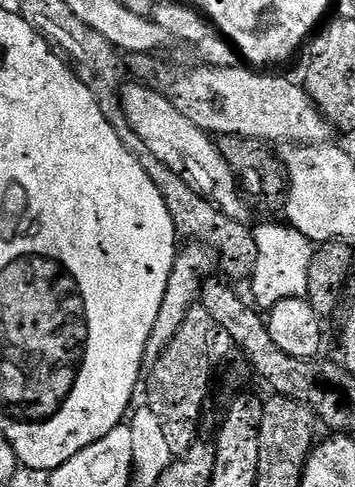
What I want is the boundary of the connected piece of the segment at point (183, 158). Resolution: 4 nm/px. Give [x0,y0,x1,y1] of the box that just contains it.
[120,85,249,222]

